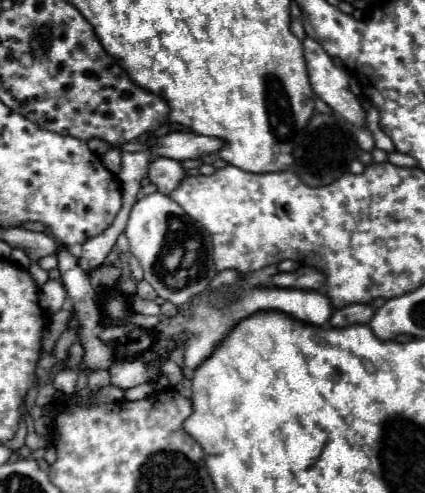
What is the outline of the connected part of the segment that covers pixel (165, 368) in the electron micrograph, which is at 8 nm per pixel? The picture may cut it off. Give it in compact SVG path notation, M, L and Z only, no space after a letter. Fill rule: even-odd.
M162 360L160 372L164 372L164 374L170 378L172 384L176 384L176 382L182 380L182 368L180 368L178 364L174 364L172 360Z

